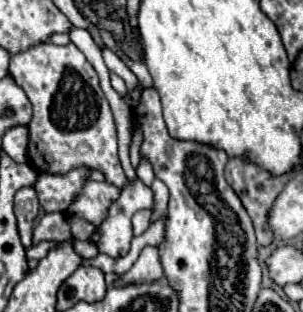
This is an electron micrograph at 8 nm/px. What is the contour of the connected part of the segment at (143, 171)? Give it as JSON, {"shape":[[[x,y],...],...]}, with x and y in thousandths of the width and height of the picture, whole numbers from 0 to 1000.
{"shape":[[[472,506],[462,513],[459,532],[449,542],[449,561],[488,599],[498,599],[512,574],[502,529]]]}

